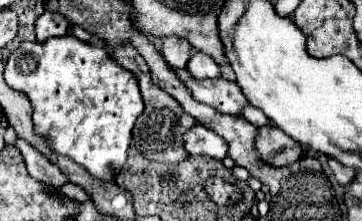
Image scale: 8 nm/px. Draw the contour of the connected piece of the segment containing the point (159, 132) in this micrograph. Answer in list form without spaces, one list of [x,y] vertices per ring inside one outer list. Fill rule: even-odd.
[[[123,42],[115,48],[111,48],[113,58],[123,66],[129,68],[137,80],[139,80],[139,88],[141,88],[141,96],[145,102],[145,112],[139,116],[135,130],[133,130],[133,144],[135,148],[147,158],[147,160],[157,160],[157,162],[169,162],[169,164],[177,164],[181,160],[185,160],[189,154],[183,148],[183,136],[189,128],[193,128],[197,124],[197,120],[193,116],[189,116],[187,112],[183,112],[183,108],[179,106],[179,102],[175,98],[171,98],[165,90],[161,90],[159,86],[155,86],[151,82],[151,72],[145,64],[145,60],[139,56],[139,52],[129,44]]]

